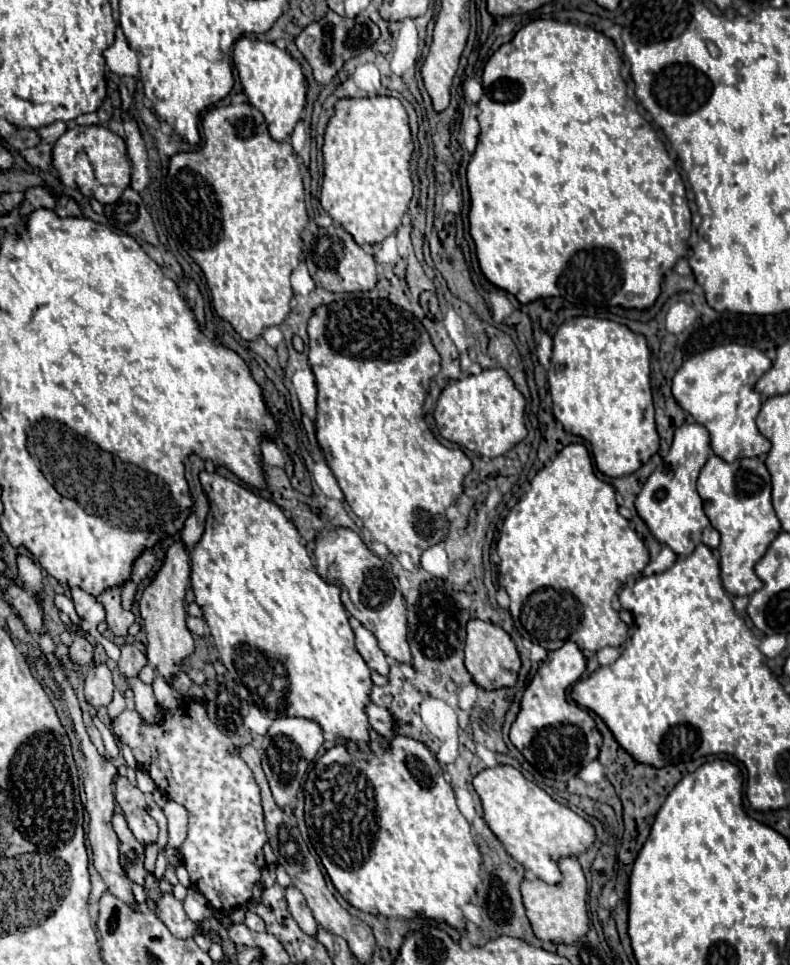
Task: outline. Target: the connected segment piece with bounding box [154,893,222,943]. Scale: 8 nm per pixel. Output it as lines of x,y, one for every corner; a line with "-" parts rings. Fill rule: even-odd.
164,893
164,895
158,899
154,913
156,913
156,917
158,917
160,921
164,921
164,925
170,929
170,933
172,933
174,937
194,939
196,933
202,933
202,935
206,935
212,943
220,943
220,941
222,941
220,935
218,935
214,929
202,927
202,923
192,921
192,919
186,915
182,903
180,903
178,899
174,899
172,893

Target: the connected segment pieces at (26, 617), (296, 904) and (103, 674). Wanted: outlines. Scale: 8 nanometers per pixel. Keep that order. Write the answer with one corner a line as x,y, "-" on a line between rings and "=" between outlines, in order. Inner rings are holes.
14,585
14,587
8,589
8,597
10,597
10,599
8,599
10,605
18,611
18,617
24,621
26,629
28,629
32,635
40,635
40,633
44,631
44,623
42,623
44,613
42,613
38,601
36,601
32,595
28,595
28,593
26,593
22,587
18,587
18,585
=
286,887
286,901
288,901
288,909
294,917
294,921
298,923
298,927
310,935
310,937
316,937
316,931
318,931
318,925
316,925
316,919
312,917
312,911
308,909
306,901
304,901
304,895
294,887
=
104,663
88,669
86,685
84,685
84,697
94,709
108,707
112,701
112,691
114,691
112,673

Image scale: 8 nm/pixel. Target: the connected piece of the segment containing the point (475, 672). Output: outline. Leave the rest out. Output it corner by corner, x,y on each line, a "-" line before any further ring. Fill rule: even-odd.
472,619
468,623
468,635
466,635
466,669
470,671
474,683
482,689
504,689
504,687
514,687
520,671
520,655
518,649
512,641
512,637
502,629
492,623

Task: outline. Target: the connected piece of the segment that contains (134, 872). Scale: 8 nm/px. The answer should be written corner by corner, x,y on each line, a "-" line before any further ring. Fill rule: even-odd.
122,813
112,817
112,827
120,839
120,865
132,883
144,885
144,877
148,871
144,869
144,845
136,841

